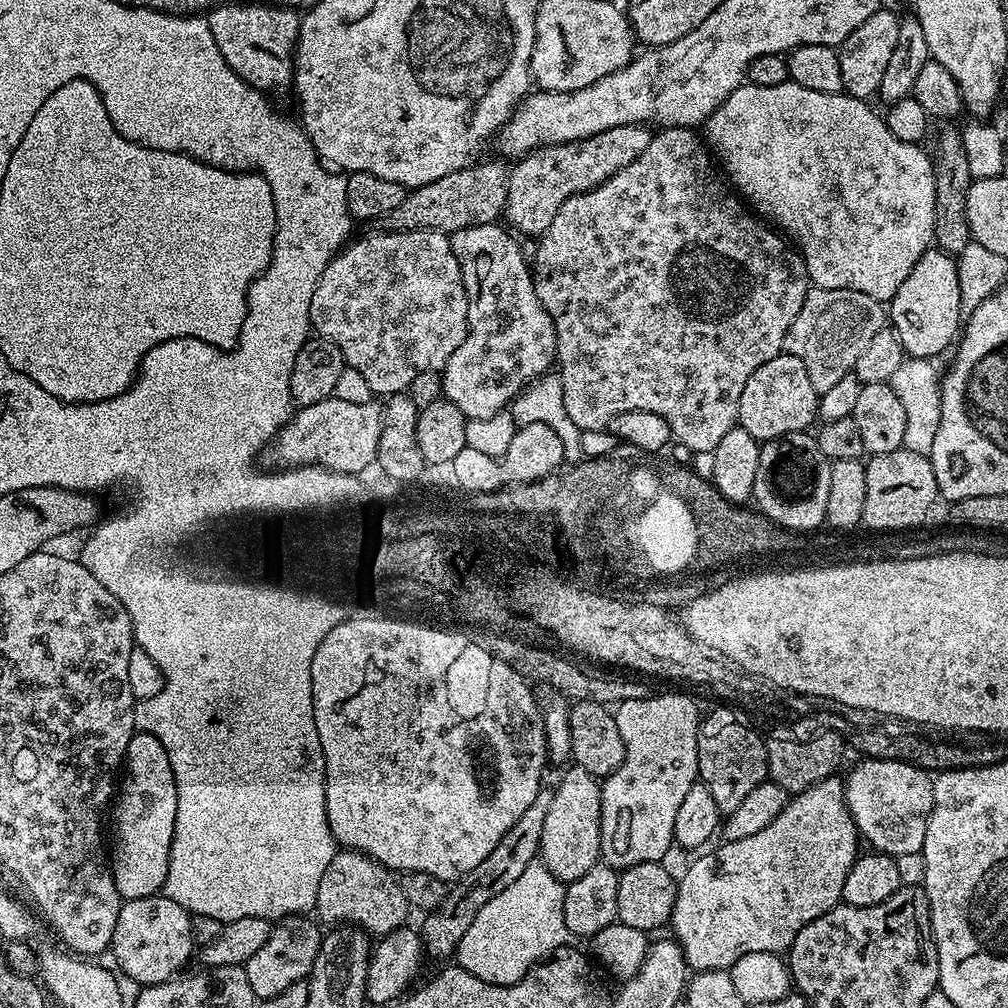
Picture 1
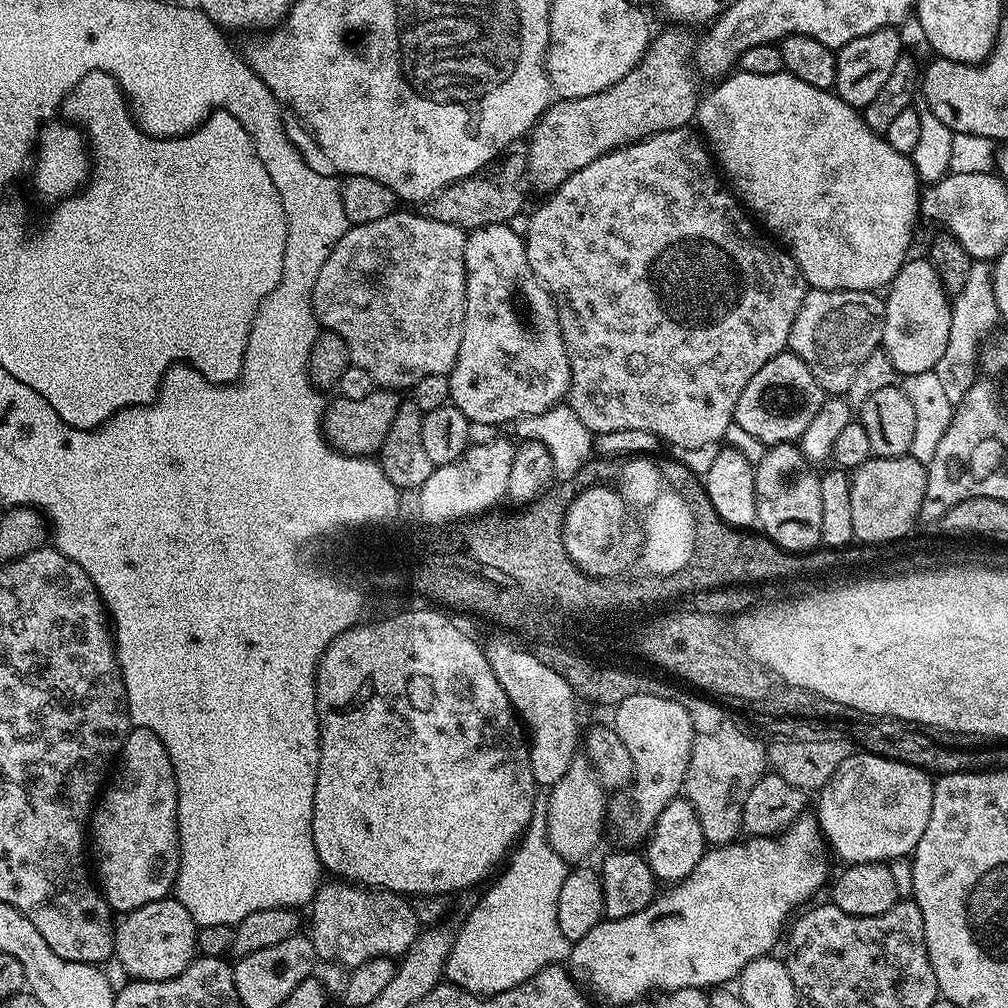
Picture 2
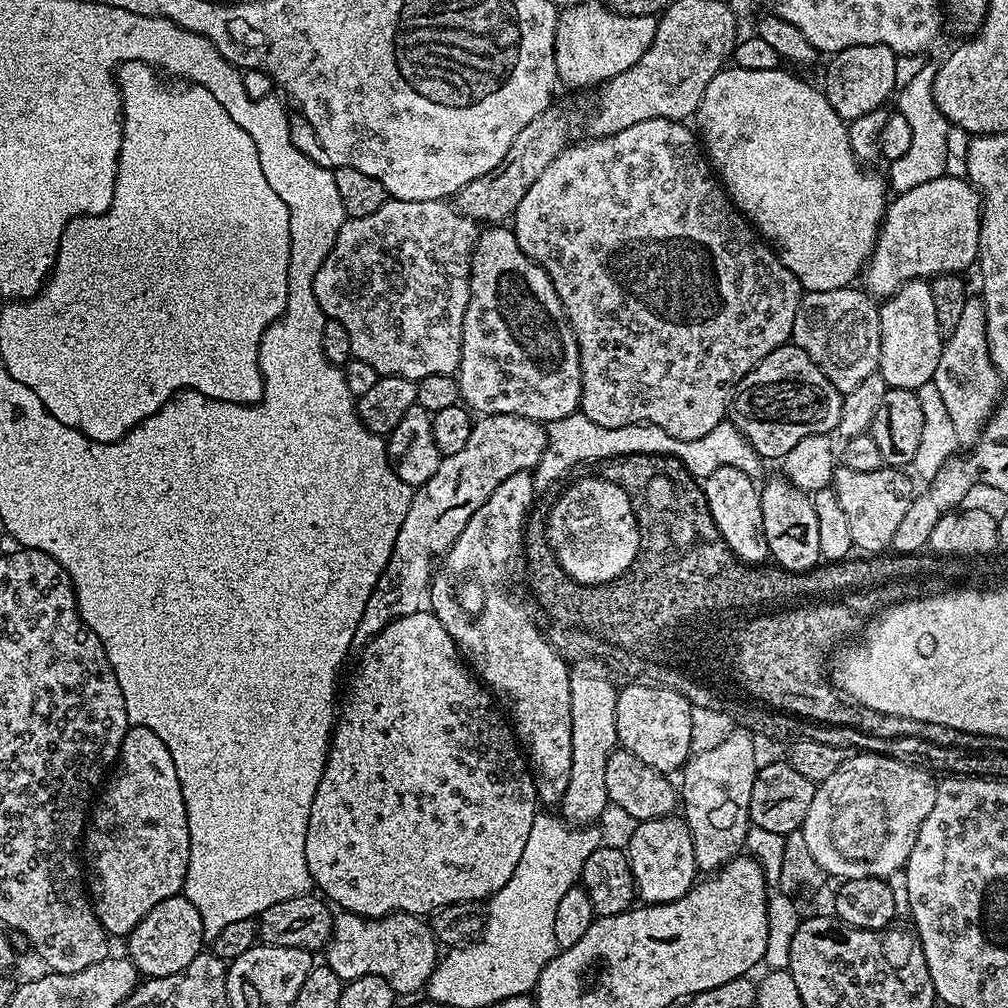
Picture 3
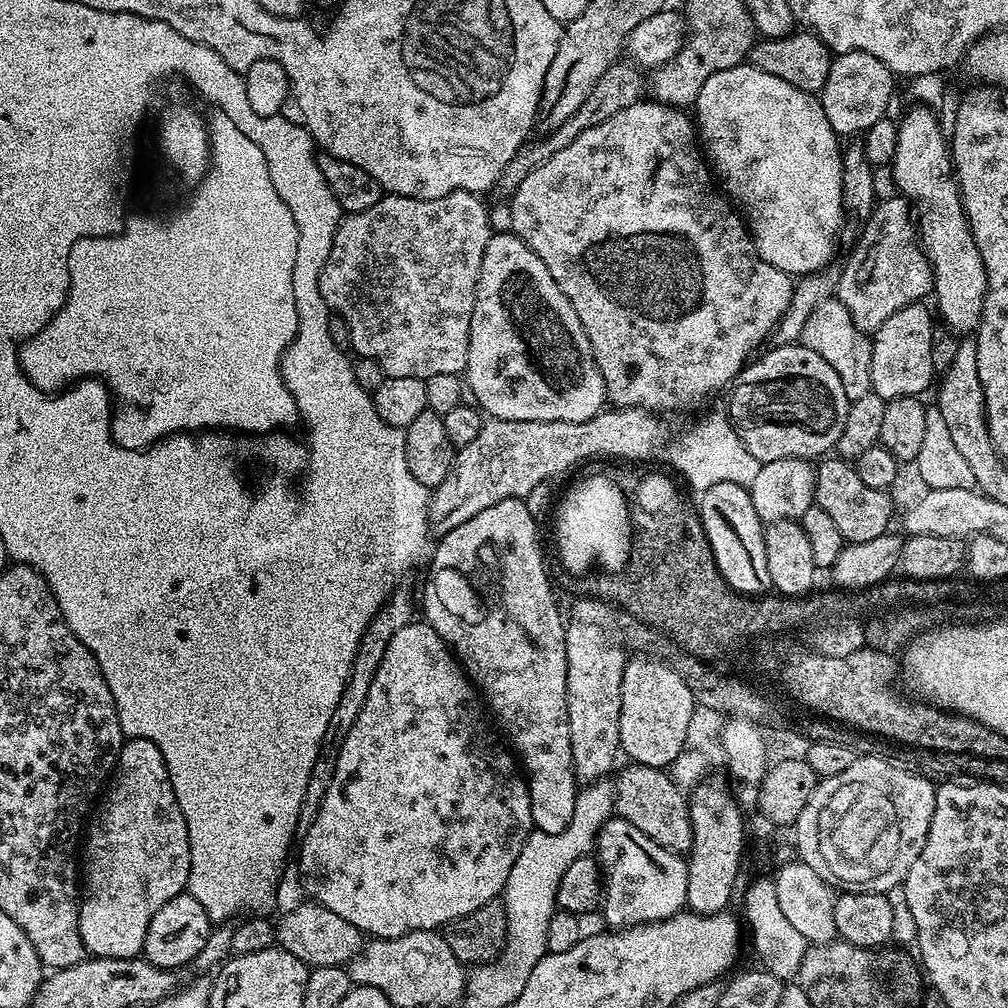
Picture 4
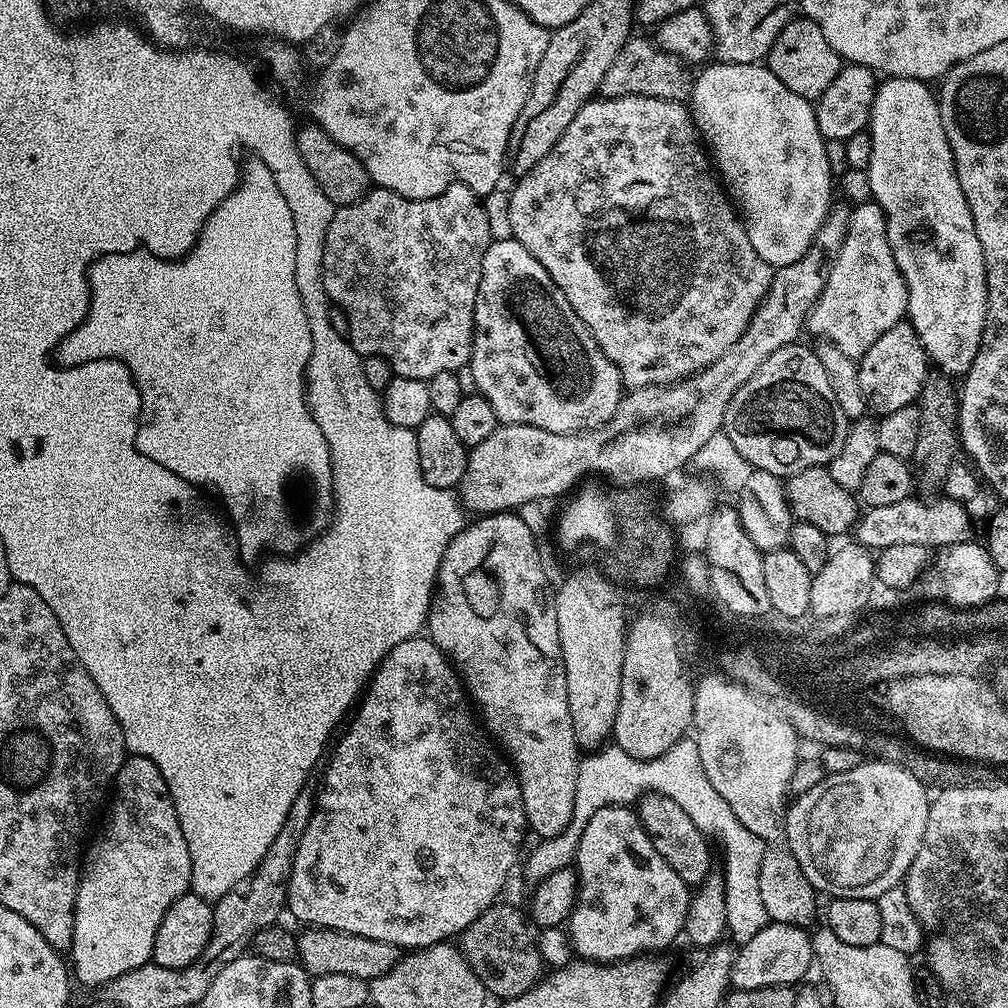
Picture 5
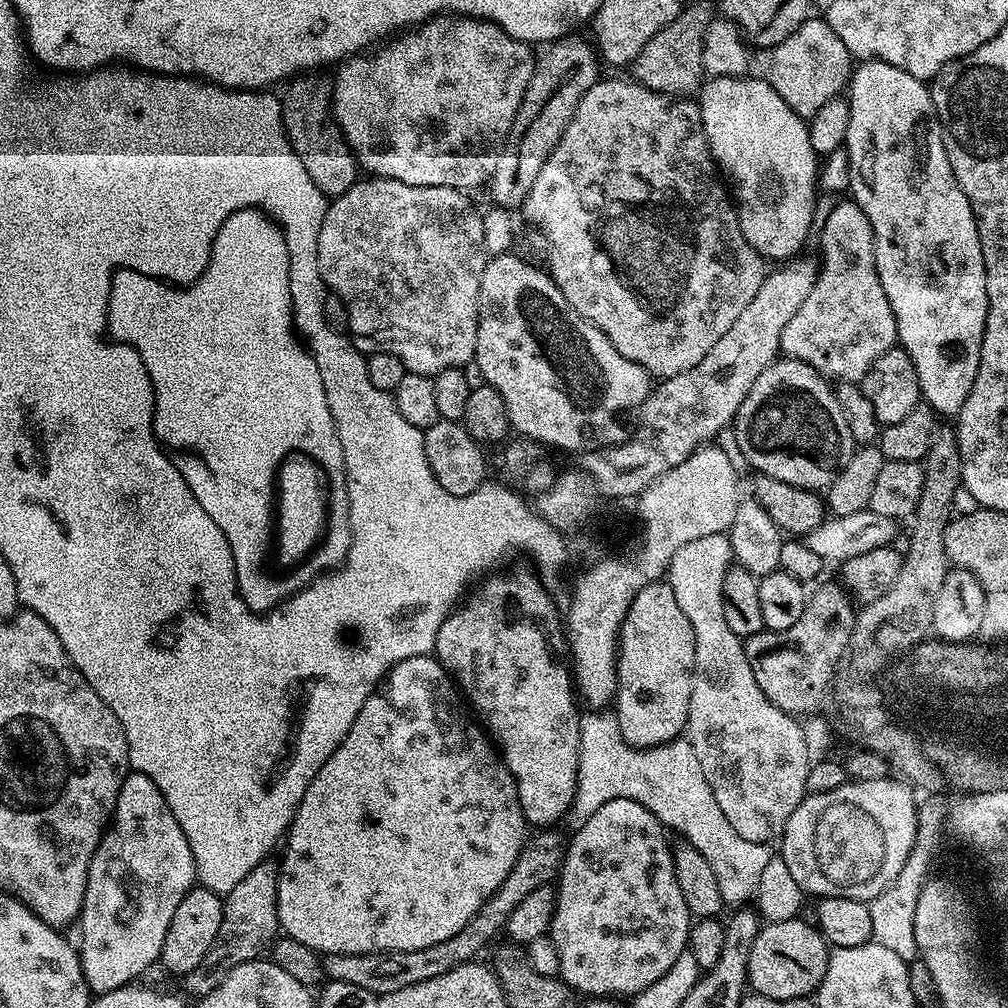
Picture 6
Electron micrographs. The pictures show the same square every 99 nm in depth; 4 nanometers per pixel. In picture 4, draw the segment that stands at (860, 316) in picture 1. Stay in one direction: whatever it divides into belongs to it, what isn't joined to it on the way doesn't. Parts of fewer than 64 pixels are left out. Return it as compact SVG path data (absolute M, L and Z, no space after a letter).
M833 298L818 302L814 306L814 314L806 318L806 326L802 330L800 340L814 354L822 354L826 362L834 369L834 374L842 378L842 390L846 390L849 401L862 398L866 393L872 391L870 382L870 354L872 353L872 342L869 333L862 331L850 318L850 310L839 300Z

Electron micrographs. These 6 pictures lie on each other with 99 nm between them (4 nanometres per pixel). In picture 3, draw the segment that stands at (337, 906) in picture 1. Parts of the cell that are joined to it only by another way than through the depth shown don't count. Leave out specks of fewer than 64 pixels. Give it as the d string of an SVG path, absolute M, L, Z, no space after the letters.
M341 911L332 921L332 938L326 945L326 963L334 974L342 981L362 978L363 976L377 976L386 978L392 989L401 997L408 996L425 987L430 974L438 963L438 943L436 936L429 928L429 921L419 916L411 916L408 912L391 912L389 916L359 916L353 912Z

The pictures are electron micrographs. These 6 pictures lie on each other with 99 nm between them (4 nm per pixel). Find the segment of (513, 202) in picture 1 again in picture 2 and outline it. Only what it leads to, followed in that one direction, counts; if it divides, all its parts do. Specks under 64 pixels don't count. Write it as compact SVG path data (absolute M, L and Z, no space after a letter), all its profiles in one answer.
M668 26L665 32L657 36L655 33L636 68L626 78L614 82L614 86L586 98L549 103L527 141L527 183L543 194L551 194L570 174L590 166L594 158L602 158L607 152L625 148L656 132L691 125L698 103L698 72L693 64L694 40L684 32L687 31Z

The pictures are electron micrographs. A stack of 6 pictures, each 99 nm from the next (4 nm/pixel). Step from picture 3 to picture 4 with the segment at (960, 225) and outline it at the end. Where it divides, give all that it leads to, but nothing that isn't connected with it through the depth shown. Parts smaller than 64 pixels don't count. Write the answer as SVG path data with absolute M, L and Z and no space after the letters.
M895 194L888 199L881 199L873 207L867 220L863 221L860 237L856 240L856 249L852 257L841 267L836 281L835 295L850 310L850 318L862 331L872 334L890 314L902 310L907 304L914 304L925 299L924 295L932 292L932 268L924 256L924 249L918 243L918 228L914 223L914 212L905 197Z

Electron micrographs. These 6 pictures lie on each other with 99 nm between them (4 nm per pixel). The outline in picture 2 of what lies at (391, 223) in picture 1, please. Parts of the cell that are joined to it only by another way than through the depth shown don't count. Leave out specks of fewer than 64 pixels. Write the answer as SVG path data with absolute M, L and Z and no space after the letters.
M517 142L509 146L499 159L478 170L473 176L444 187L427 203L425 215L465 230L485 228L491 224L508 224L519 214L520 207L524 204L527 178L528 145Z

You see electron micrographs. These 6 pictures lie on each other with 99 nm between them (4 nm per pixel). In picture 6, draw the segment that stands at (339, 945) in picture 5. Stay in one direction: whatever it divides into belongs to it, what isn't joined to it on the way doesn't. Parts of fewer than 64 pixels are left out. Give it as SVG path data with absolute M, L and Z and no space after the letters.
M540 830L536 837L529 839L520 851L518 862L506 874L506 882L498 886L498 890L480 908L480 913L454 938L446 938L446 942L438 942L438 946L426 946L422 950L406 950L405 952L371 952L370 954L334 954L324 956L324 975L328 980L338 982L354 982L354 986L375 992L382 997L394 990L404 990L406 986L414 986L418 982L426 982L426 978L438 978L438 974L446 974L446 970L454 970L454 966L462 966L475 961L476 956L496 935L503 933L508 926L510 914L514 914L514 906L526 898L526 894L538 890L538 886L552 884L560 875L560 866L564 862L565 841L560 841L556 830Z

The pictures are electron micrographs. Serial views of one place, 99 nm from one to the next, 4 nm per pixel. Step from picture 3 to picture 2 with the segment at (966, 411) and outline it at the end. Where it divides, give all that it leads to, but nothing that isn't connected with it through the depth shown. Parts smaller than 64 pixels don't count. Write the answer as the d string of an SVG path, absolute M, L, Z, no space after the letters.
M973 262L970 275L966 277L966 286L951 301L951 306L950 339L947 340L946 350L942 353L942 358L938 358L938 366L934 370L944 392L955 406L962 403L970 386L976 381L981 351L993 335L992 327L1001 323L998 302L994 302L991 263Z

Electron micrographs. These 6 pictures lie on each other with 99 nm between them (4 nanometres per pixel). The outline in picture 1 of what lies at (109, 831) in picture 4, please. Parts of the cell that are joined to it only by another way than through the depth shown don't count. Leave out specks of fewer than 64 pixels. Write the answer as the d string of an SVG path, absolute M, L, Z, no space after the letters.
M133 731L130 742L124 751L118 792L119 795L115 797L114 803L111 805L111 808L113 807L112 864L110 860L112 881L118 890L121 901L155 896L161 891L164 878L168 873L168 854L169 847L172 845L174 818L176 817L176 787L173 784L170 760L166 758L166 752L162 750L162 744L158 742L156 736L149 732Z

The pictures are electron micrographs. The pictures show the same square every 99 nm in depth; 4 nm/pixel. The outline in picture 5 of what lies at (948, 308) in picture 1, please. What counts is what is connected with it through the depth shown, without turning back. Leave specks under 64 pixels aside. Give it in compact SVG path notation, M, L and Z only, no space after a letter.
M901 322L890 326L866 354L858 360L858 386L862 386L864 400L869 409L880 416L890 414L894 410L902 410L902 406L916 404L920 399L920 391L930 371L930 361L918 334L912 325Z

